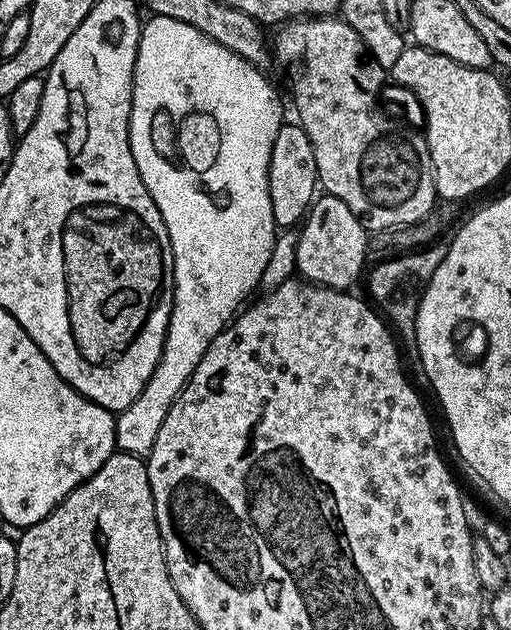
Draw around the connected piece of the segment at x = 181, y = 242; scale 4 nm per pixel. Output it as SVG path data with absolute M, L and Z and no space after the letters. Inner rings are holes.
M151 16L149 20L142 26L138 54L134 64L134 98L130 108L130 146L132 147L132 159L136 159L136 167L140 171L140 179L144 179L144 187L148 187L148 191L168 227L168 239L174 260L174 302L172 303L168 331L164 339L164 351L160 355L156 371L152 371L148 383L144 383L144 391L140 391L137 399L128 408L117 414L114 423L115 446L123 453L135 455L149 454L152 443L156 443L156 435L160 435L160 427L164 427L164 419L168 419L168 411L172 407L172 403L182 394L183 387L190 382L192 371L196 371L204 351L208 351L212 339L216 339L216 335L220 335L220 331L234 320L236 314L243 308L244 302L251 296L249 293L254 288L256 290L259 288L262 273L268 267L268 255L272 255L276 236L272 199L268 195L268 163L272 159L272 143L276 143L276 135L284 123L282 105L278 102L278 93L270 86L269 79L262 74L265 72L259 66L252 65L240 55L228 51L228 47L216 43L208 35L196 31L196 27L192 27L188 23L155 16Z

